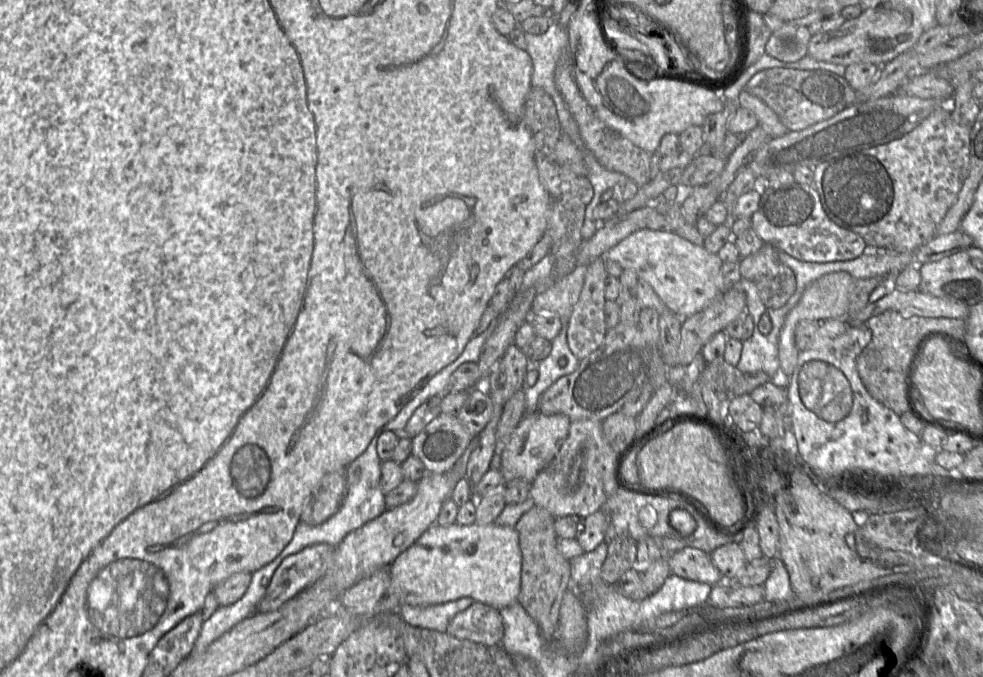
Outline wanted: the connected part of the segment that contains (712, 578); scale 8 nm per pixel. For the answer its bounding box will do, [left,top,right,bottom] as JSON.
[668,547,723,585]

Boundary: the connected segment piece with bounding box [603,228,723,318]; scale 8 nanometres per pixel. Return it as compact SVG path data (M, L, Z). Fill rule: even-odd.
M647 228L637 230L609 249L603 258L605 265L606 260L611 260L619 263L623 269L634 270L638 279L649 283L666 307L680 318L687 318L700 312L721 295L717 287L717 278L723 262L719 256L708 252L704 246L695 245L674 232L655 231Z

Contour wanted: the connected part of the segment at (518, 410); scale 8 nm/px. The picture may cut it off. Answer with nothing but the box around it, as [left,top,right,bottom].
[495,389,525,454]

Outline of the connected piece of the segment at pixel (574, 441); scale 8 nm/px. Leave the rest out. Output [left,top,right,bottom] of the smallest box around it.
[529,419,630,518]

